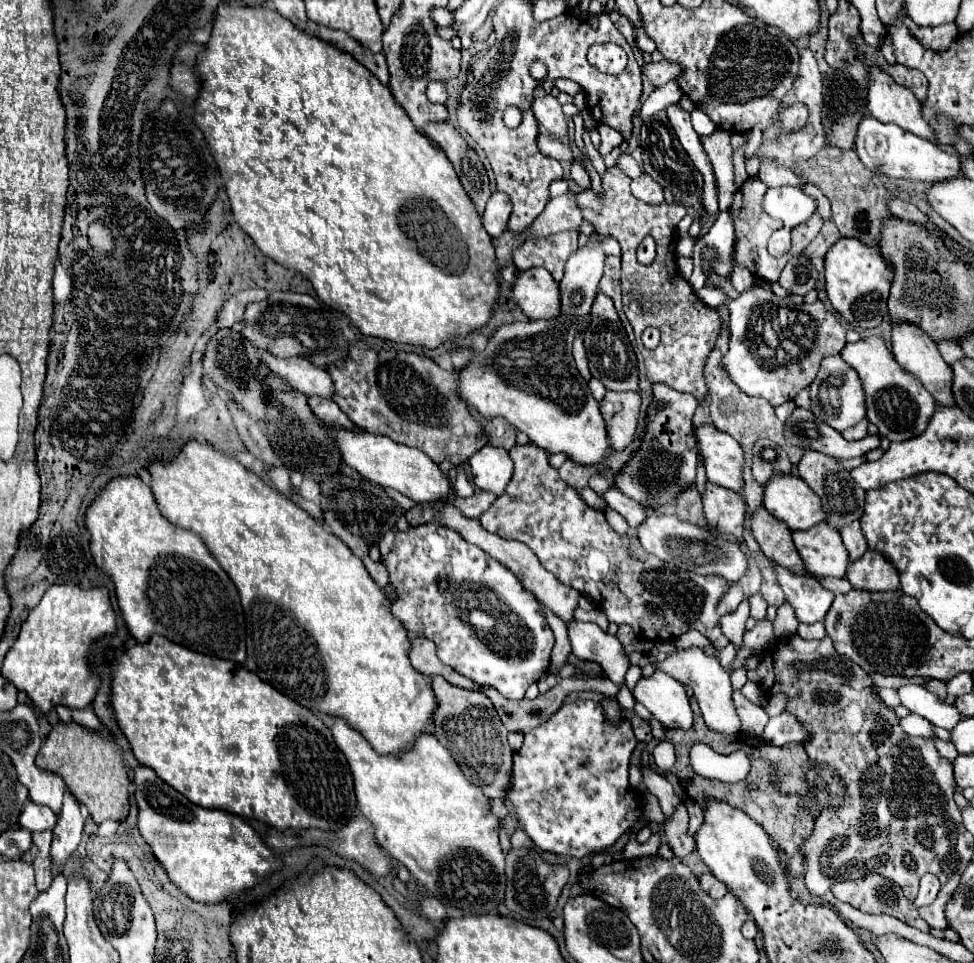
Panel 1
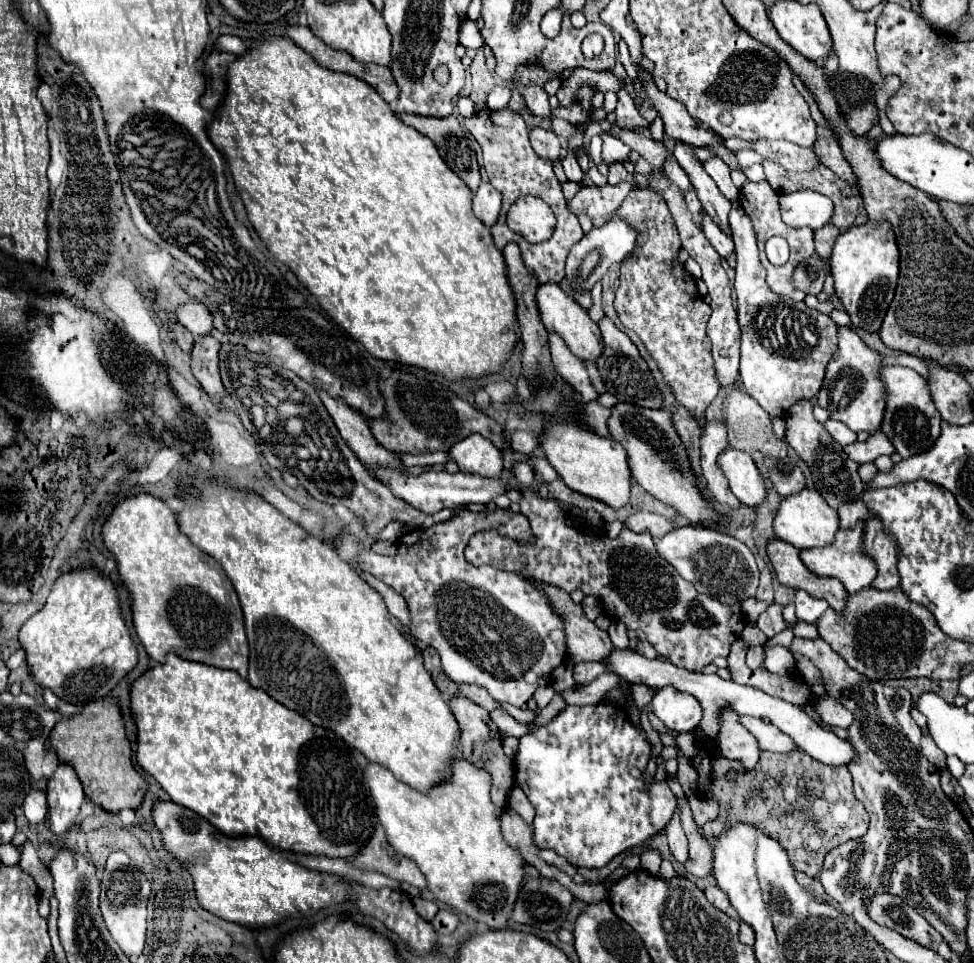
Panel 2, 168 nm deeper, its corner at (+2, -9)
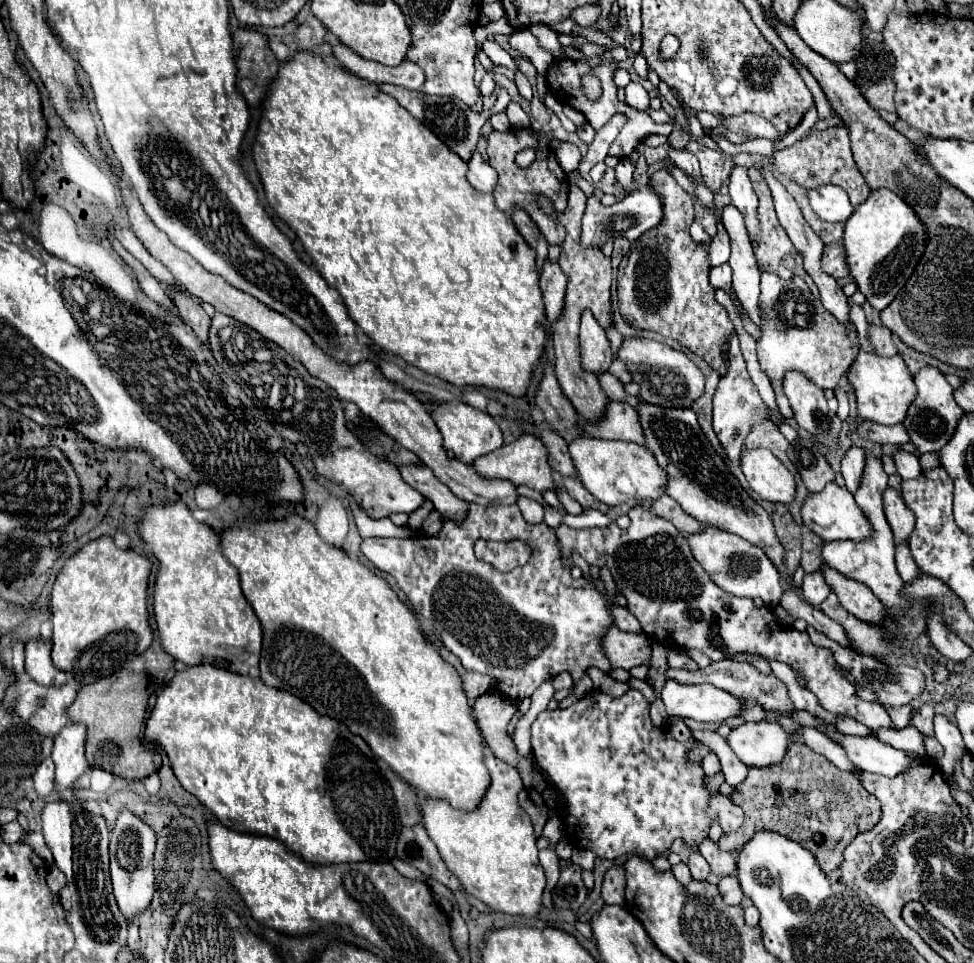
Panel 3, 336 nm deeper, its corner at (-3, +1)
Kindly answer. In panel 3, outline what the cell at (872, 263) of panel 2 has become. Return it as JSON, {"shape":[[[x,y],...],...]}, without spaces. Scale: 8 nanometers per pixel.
{"shape":[[[878,188],[870,192],[868,200],[860,204],[844,224],[844,248],[846,264],[850,276],[854,278],[858,290],[866,296],[866,302],[882,312],[902,290],[918,256],[922,256],[924,246],[924,228],[916,220],[914,212],[888,188]]]}

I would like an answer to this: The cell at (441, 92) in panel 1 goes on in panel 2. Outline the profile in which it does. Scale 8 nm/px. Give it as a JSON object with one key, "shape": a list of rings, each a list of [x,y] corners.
{"shape":[[[459,96],[457,108],[462,117],[472,117],[476,114],[474,103],[468,97]]]}

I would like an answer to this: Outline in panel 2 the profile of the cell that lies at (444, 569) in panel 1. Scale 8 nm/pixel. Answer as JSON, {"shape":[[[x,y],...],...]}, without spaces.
{"shape":[[[497,508],[493,512],[459,512],[455,514],[453,518],[449,518],[447,522],[441,522],[441,524],[435,524],[431,528],[425,528],[425,530],[413,530],[413,532],[407,532],[405,538],[401,540],[399,544],[399,550],[395,556],[379,556],[375,554],[371,548],[363,548],[357,556],[357,562],[359,562],[359,568],[373,574],[375,578],[379,578],[381,582],[385,582],[387,586],[391,586],[395,592],[399,592],[407,604],[409,604],[409,614],[411,614],[411,632],[417,640],[421,640],[423,644],[429,644],[433,646],[439,654],[441,654],[441,664],[443,664],[443,672],[457,684],[477,684],[481,688],[487,688],[487,692],[493,696],[493,700],[501,702],[501,704],[511,704],[511,706],[517,706],[521,708],[531,696],[533,692],[537,690],[537,686],[545,684],[547,678],[551,678],[553,670],[559,668],[565,658],[567,658],[567,642],[565,642],[565,628],[563,628],[563,618],[555,612],[553,604],[549,602],[547,594],[543,590],[537,588],[537,584],[529,578],[523,578],[523,576],[517,576],[513,572],[503,572],[503,570],[497,570],[497,568],[489,568],[489,566],[471,566],[465,558],[463,558],[463,550],[471,538],[471,534],[477,534],[481,530],[497,530],[501,536],[507,536],[507,538],[515,538],[515,542],[521,542],[521,544],[533,544],[535,542],[535,534],[531,532],[531,526],[529,526],[529,520],[523,516],[523,514],[513,514],[509,508]]]}

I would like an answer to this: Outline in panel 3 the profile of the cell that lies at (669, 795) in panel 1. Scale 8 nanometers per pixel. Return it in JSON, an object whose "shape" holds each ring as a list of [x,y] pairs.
{"shape":[[[692,852],[692,854],[688,856],[688,862],[686,862],[686,864],[688,864],[688,868],[690,868],[694,880],[706,880],[710,868],[708,868],[708,864],[706,864],[706,860],[704,860],[702,854]]]}

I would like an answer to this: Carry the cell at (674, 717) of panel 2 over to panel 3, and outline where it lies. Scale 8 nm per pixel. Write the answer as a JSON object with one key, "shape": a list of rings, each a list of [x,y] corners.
{"shape":[[[668,680],[662,702],[670,718],[692,718],[696,722],[724,722],[742,708],[740,700],[712,684],[680,684]]]}

